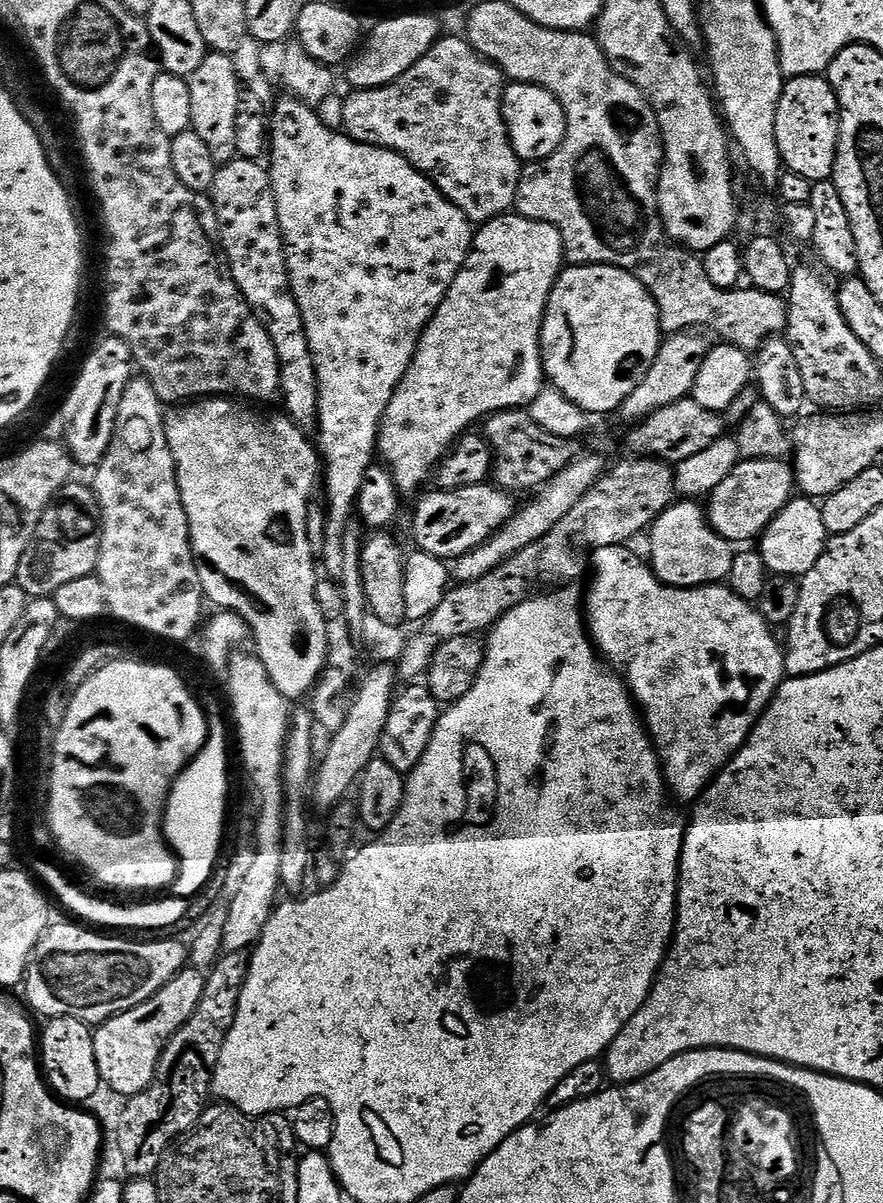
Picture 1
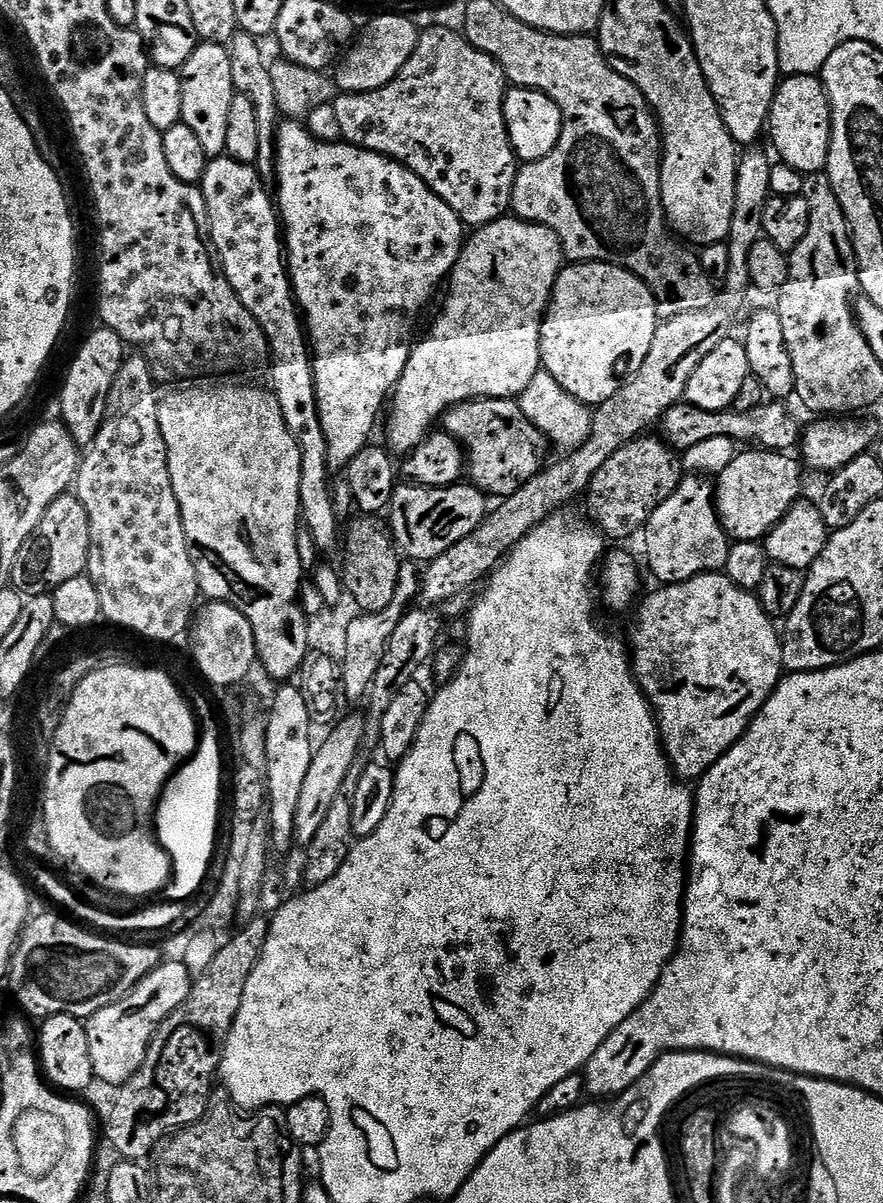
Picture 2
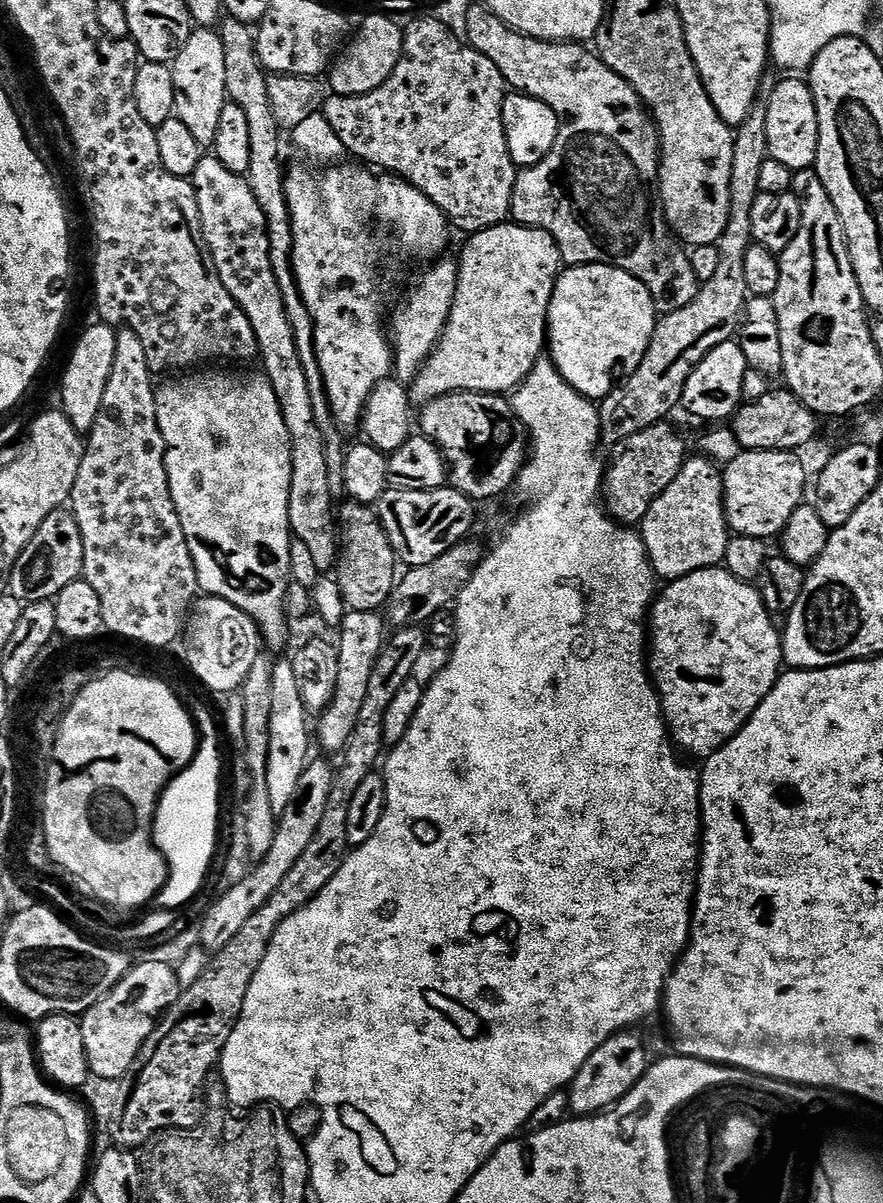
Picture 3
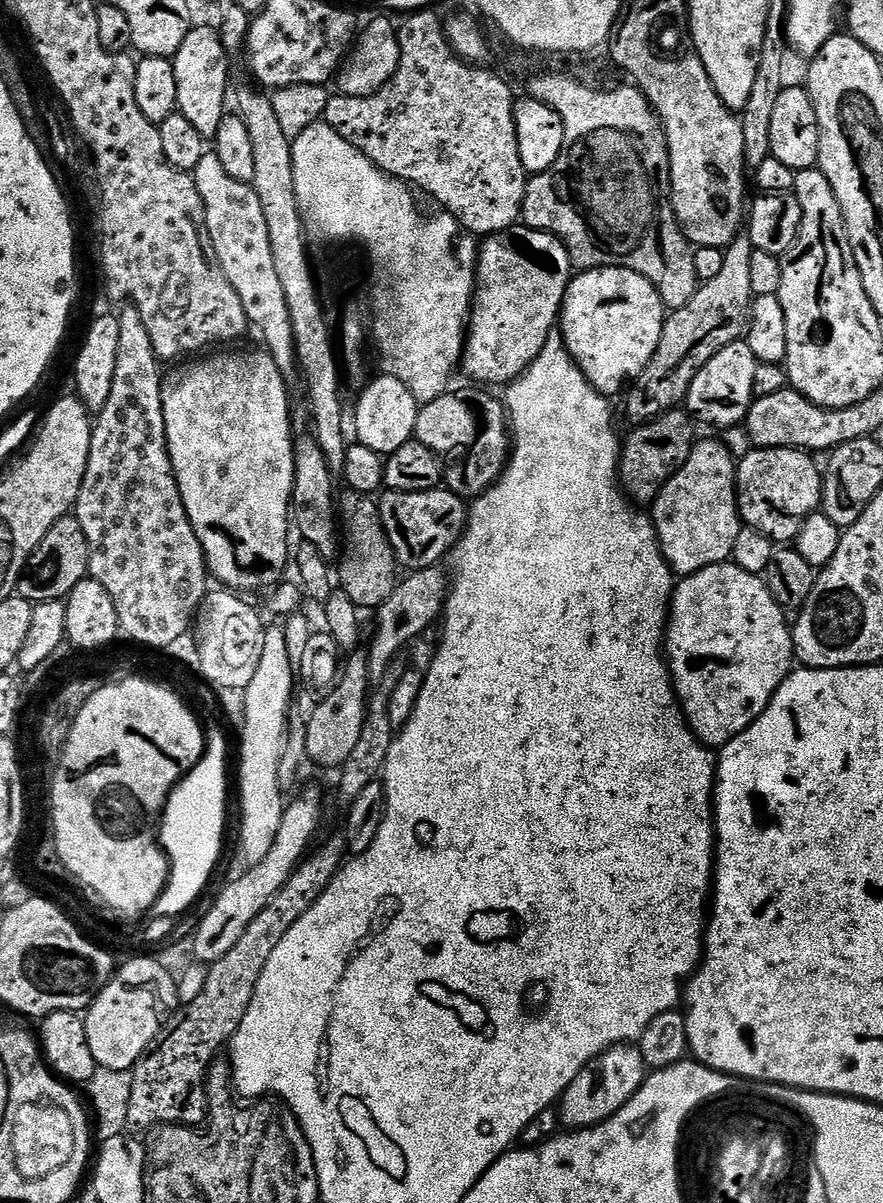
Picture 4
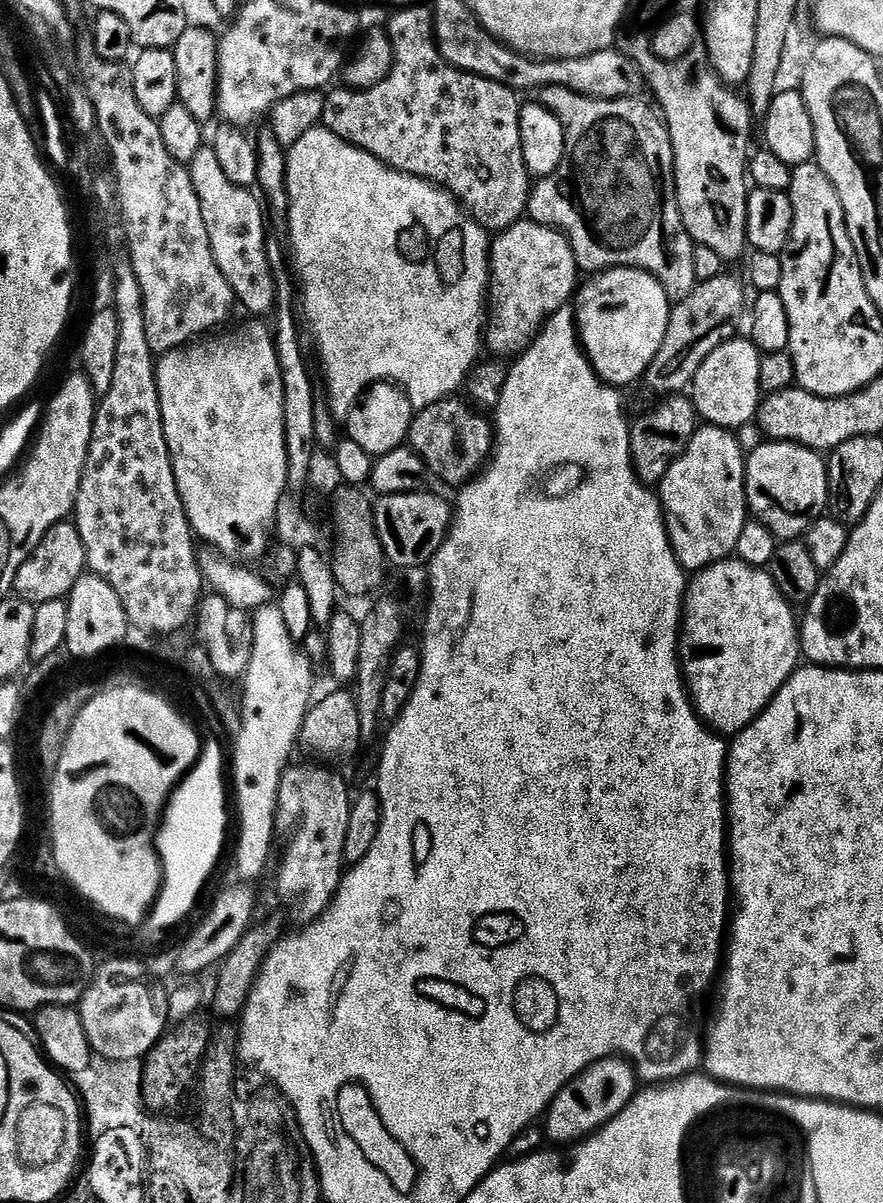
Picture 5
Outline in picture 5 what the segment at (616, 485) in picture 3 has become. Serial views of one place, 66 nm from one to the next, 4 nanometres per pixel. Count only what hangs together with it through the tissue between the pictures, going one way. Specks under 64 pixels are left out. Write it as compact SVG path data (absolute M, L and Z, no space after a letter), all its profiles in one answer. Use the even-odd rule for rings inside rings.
M677 394L659 401L653 412L648 412L645 416L635 417L632 424L632 463L636 466L636 475L649 486L659 485L660 479L670 470L670 466L690 446L698 427L698 417L696 407L692 405L691 399L687 395Z

